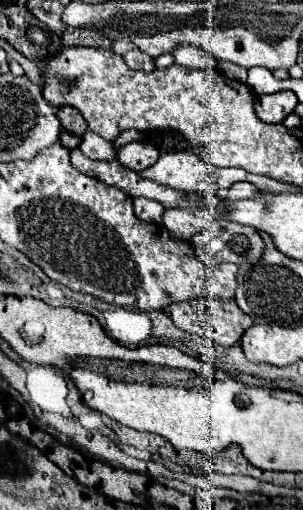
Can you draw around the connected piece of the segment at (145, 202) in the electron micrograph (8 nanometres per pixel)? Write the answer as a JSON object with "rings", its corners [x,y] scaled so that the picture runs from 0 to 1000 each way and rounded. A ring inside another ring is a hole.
{"rings":[[[442,386],[442,418],[455,422],[455,429],[482,437],[528,437],[541,422],[541,406],[508,390]]]}

